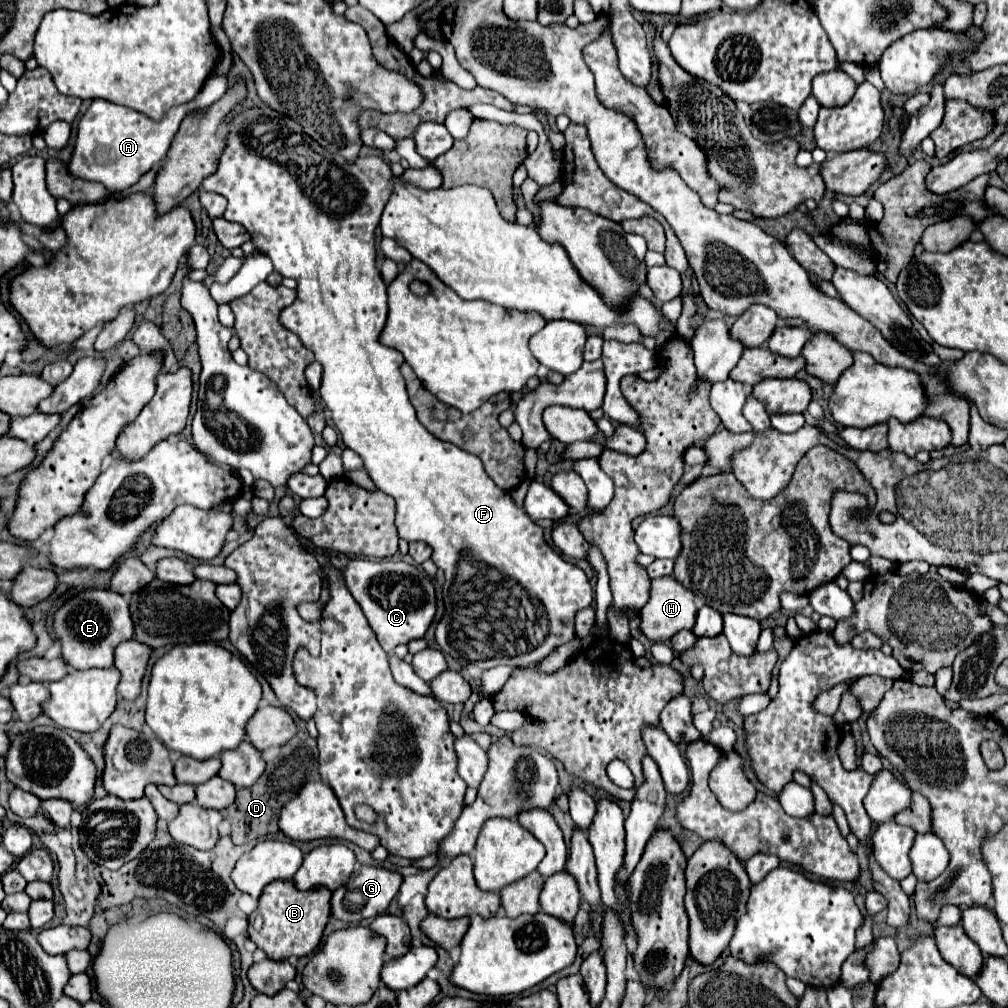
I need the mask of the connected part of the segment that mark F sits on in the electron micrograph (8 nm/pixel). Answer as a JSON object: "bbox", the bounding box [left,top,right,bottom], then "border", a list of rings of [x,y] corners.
{"bbox":[202,106,594,670],"border":[[[266,106],[264,108],[252,108],[252,110],[246,110],[246,112],[238,114],[238,116],[234,116],[232,130],[230,130],[226,142],[228,142],[228,146],[226,146],[222,158],[220,158],[218,172],[208,176],[202,182],[202,188],[206,192],[222,194],[228,200],[228,208],[224,212],[224,218],[228,222],[242,224],[248,230],[256,250],[266,254],[272,260],[274,270],[280,272],[282,276],[294,278],[298,282],[298,286],[296,286],[296,300],[288,308],[284,308],[280,312],[280,324],[286,330],[294,332],[302,340],[302,344],[308,350],[314,352],[316,362],[322,364],[324,372],[322,372],[322,384],[320,384],[320,398],[324,402],[324,408],[330,412],[336,428],[340,430],[346,448],[350,448],[356,454],[360,454],[360,458],[364,462],[364,468],[370,474],[370,478],[376,484],[376,488],[386,492],[386,494],[390,494],[396,500],[396,528],[398,528],[398,536],[404,538],[406,542],[414,542],[414,540],[426,542],[432,548],[434,564],[446,572],[446,582],[442,586],[444,616],[436,624],[436,634],[434,634],[436,644],[440,646],[440,650],[444,654],[452,656],[460,666],[468,666],[468,662],[470,662],[472,666],[478,666],[480,670],[488,670],[488,668],[494,668],[494,666],[500,666],[500,664],[510,664],[510,666],[524,668],[528,664],[540,662],[556,646],[566,644],[566,642],[570,642],[574,638],[574,616],[582,608],[582,604],[586,604],[586,608],[592,604],[594,592],[592,592],[592,586],[590,586],[584,570],[578,568],[572,562],[566,562],[558,552],[554,552],[546,544],[546,540],[542,536],[542,528],[536,522],[532,522],[530,516],[524,510],[516,508],[516,504],[510,498],[510,492],[504,492],[502,488],[498,488],[488,478],[488,474],[484,472],[480,460],[474,454],[468,454],[468,452],[460,450],[454,444],[438,440],[436,436],[432,436],[418,422],[414,406],[408,400],[404,378],[400,374],[400,364],[404,362],[404,358],[402,358],[402,354],[398,350],[382,346],[380,340],[378,340],[378,336],[380,336],[380,332],[384,328],[384,322],[386,322],[388,308],[386,308],[386,284],[384,284],[384,280],[380,276],[380,270],[376,268],[376,238],[374,238],[374,232],[376,232],[376,228],[380,224],[380,214],[382,214],[382,210],[384,210],[384,206],[388,202],[392,180],[394,180],[394,174],[392,174],[388,162],[384,162],[378,156],[366,156],[366,158],[358,156],[356,162],[350,164],[342,156],[330,154],[328,150],[324,150],[316,140],[312,140],[302,130],[302,126],[298,122],[294,122],[288,116],[278,114],[278,112],[274,112],[274,110],[266,108]]]}

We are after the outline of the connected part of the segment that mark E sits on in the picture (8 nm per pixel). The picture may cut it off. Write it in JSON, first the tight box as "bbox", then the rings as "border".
{"bbox":[52,588,134,670],"border":[[[88,588],[68,598],[54,612],[52,628],[60,642],[64,662],[76,670],[110,668],[114,664],[114,648],[120,642],[130,640],[134,634],[134,624],[124,596],[102,588]]]}

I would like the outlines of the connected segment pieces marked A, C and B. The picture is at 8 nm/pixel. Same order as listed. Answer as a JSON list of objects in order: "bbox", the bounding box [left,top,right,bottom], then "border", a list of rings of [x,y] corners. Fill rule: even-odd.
[{"bbox":[70,77,228,194],"border":[[[227,77],[214,78],[205,82],[194,100],[170,108],[170,112],[166,112],[162,120],[152,120],[136,110],[130,110],[126,106],[116,106],[106,100],[94,100],[78,124],[78,138],[76,138],[74,156],[70,162],[70,174],[76,178],[102,182],[112,194],[118,194],[134,186],[142,174],[146,174],[154,164],[164,160],[182,118],[194,108],[208,107],[224,95],[228,88]],[[104,156],[106,156],[106,162],[104,162]]]},{"bbox":[340,560,436,652],"border":[[[350,560],[340,574],[386,652],[392,652],[394,646],[408,644],[410,640],[426,634],[436,614],[436,596],[432,580],[428,576],[420,576],[418,566],[394,560]]]},{"bbox":[248,880,330,960],"border":[[[276,880],[264,888],[258,900],[256,914],[264,918],[264,926],[260,930],[248,928],[248,934],[250,934],[250,940],[260,950],[266,952],[268,958],[272,960],[288,960],[290,956],[302,958],[302,956],[308,956],[322,938],[324,926],[330,916],[330,890],[320,886],[320,888],[300,892],[292,882]]]}]

